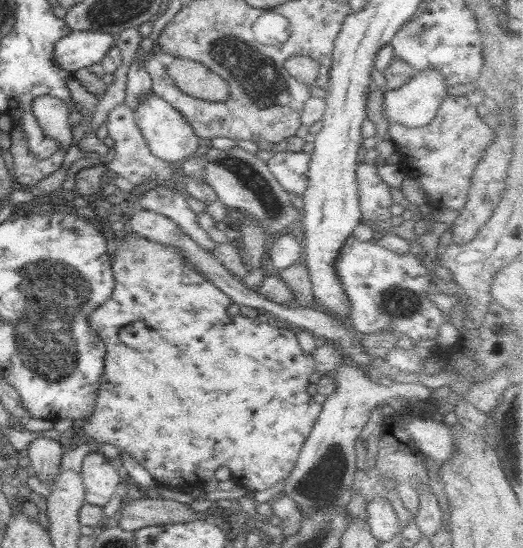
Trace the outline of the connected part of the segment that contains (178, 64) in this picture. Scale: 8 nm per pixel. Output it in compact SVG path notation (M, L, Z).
M180 57L166 59L166 74L175 80L177 88L181 93L189 96L211 102L224 101L229 96L230 88L225 80L204 64L194 60L181 59Z

